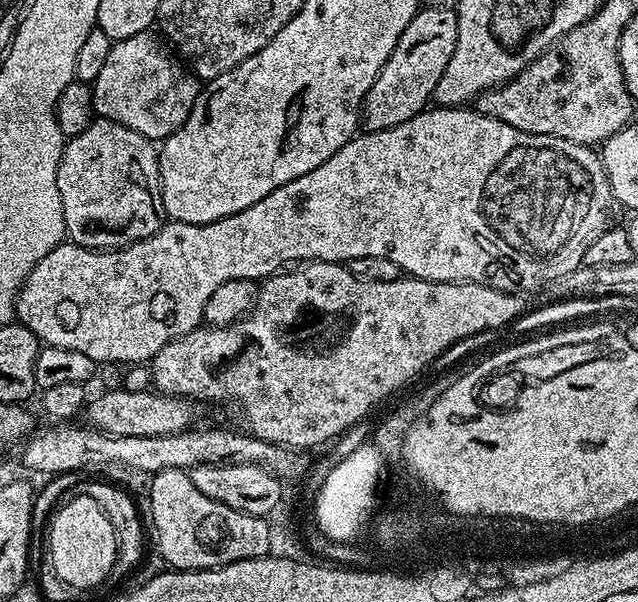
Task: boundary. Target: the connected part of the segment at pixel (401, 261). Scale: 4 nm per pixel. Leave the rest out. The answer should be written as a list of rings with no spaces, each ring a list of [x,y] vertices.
[[[428,107],[424,112],[406,119],[406,123],[398,123],[398,127],[361,132],[338,151],[334,151],[334,155],[330,155],[326,163],[314,167],[314,171],[278,187],[273,193],[266,195],[266,199],[254,203],[254,207],[246,207],[246,211],[236,213],[232,217],[223,217],[205,225],[169,220],[161,225],[154,235],[136,241],[125,249],[87,249],[81,245],[61,243],[54,247],[54,251],[47,253],[24,280],[24,286],[16,296],[16,317],[19,324],[34,331],[36,338],[44,345],[82,351],[82,355],[90,355],[90,359],[97,363],[148,363],[154,355],[158,355],[158,351],[162,351],[162,347],[166,347],[166,343],[200,328],[204,321],[206,299],[210,299],[210,295],[214,295],[214,291],[218,291],[222,283],[230,283],[234,279],[259,282],[293,263],[347,263],[359,257],[377,257],[390,259],[390,263],[398,263],[398,267],[405,274],[421,277],[424,281],[473,281],[476,285],[491,285],[501,293],[528,294],[542,288],[547,281],[561,281],[563,277],[579,269],[584,264],[586,247],[590,247],[590,243],[594,243],[598,235],[606,235],[606,231],[617,228],[616,216],[619,213],[622,213],[622,206],[610,187],[610,179],[604,170],[601,154],[595,148],[554,135],[518,131],[518,127],[503,125],[498,119],[478,113],[472,107]]]

